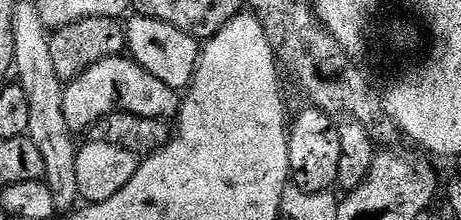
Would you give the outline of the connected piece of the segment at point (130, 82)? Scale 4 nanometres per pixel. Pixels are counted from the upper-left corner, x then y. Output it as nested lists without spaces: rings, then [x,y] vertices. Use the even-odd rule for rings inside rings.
[[[123,55],[97,61],[97,65],[85,69],[85,73],[70,80],[63,89],[65,122],[72,133],[90,132],[94,123],[101,121],[106,115],[112,115],[114,111],[170,120],[178,116],[180,102],[181,95],[176,88],[165,85],[165,81],[157,81],[153,73],[146,71],[134,59]]]

